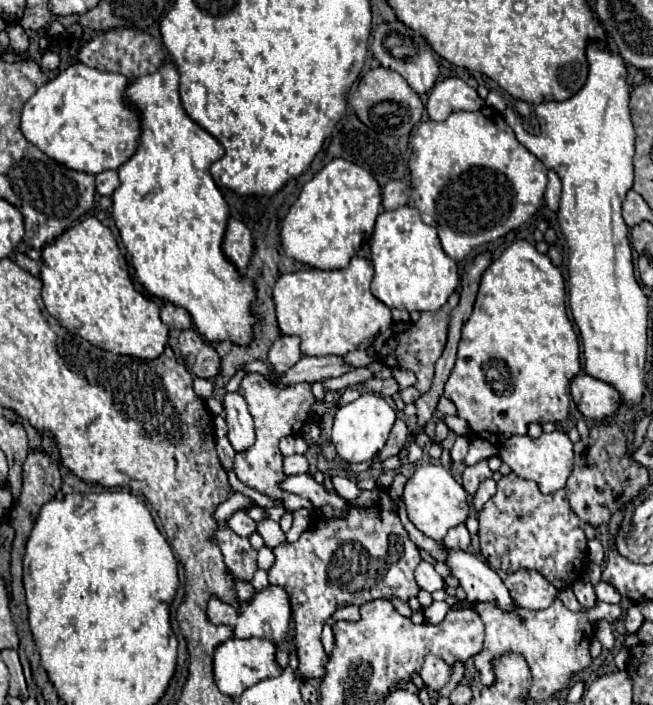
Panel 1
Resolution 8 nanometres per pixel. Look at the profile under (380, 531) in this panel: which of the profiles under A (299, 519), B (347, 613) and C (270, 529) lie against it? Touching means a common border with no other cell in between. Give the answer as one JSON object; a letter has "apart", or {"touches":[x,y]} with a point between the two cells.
{"A":{"touches":[301,532]},"B":{"touches":[344,605]},"C":{"touches":[279,544]}}

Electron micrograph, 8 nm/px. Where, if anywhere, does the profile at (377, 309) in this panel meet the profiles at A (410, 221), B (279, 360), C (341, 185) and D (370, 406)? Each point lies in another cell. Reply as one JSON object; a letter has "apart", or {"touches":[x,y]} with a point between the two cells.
{"A":{"touches":[371,290]},"B":{"touches":[300,340]},"C":{"touches":[331,269]},"D":"apart"}

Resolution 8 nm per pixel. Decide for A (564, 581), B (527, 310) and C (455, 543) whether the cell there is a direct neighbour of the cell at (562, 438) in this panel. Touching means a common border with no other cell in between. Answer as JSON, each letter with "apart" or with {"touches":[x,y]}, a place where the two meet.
{"A":{"touches":[536,484]},"B":{"touches":[511,437]},"C":"apart"}

